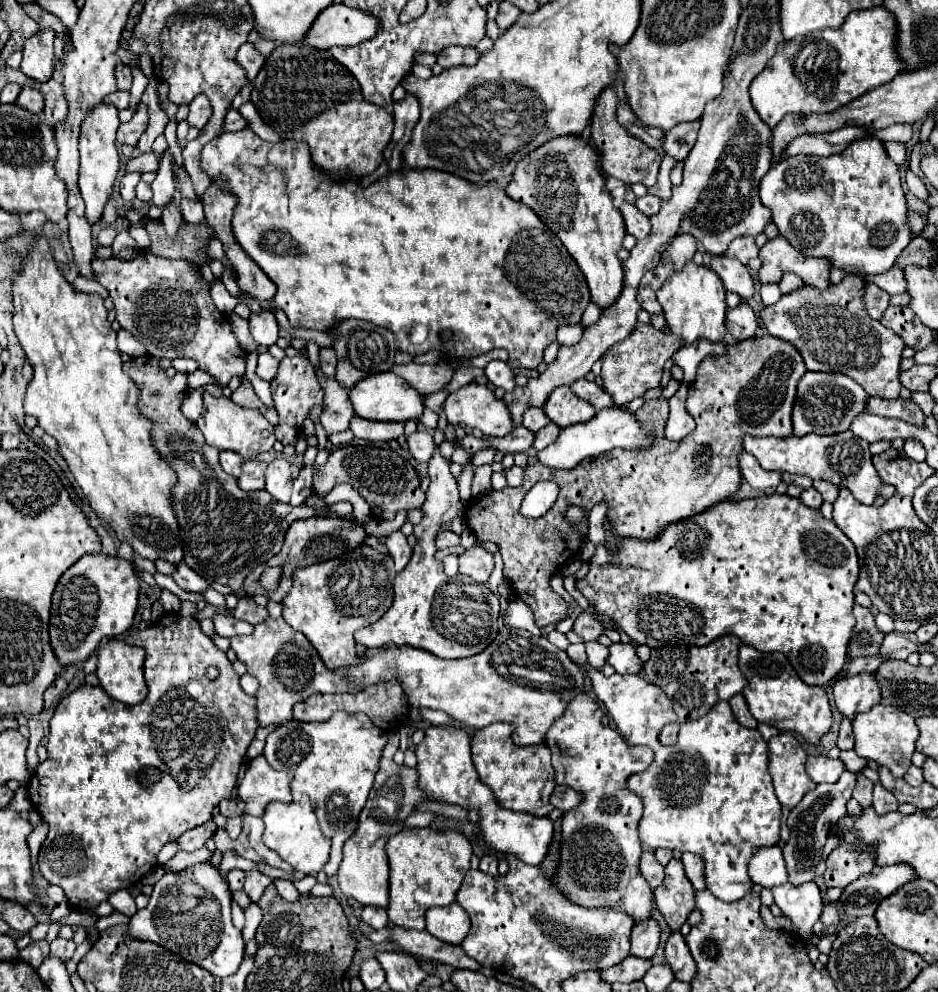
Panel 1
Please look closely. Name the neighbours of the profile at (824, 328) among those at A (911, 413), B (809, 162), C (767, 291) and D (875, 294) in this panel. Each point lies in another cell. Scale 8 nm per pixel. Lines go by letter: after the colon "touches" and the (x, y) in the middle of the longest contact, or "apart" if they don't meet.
A: touches (884, 397)
B: touches (854, 273)
C: touches (775, 302)
D: touches (865, 305)

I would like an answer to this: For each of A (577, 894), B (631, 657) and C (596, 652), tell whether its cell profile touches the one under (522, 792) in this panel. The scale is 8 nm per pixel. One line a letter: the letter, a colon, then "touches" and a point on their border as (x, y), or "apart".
A: touches (551, 762)
B: apart
C: apart

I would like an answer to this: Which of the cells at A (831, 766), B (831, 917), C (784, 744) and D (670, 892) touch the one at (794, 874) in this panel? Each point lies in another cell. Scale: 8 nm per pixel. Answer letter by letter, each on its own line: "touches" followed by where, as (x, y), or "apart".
A: touches (832, 782)
B: apart
C: touches (803, 796)
D: apart

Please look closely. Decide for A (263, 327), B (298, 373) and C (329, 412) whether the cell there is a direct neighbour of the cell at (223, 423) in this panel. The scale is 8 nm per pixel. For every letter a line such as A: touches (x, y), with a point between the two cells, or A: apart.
A: apart
B: touches (274, 434)
C: apart

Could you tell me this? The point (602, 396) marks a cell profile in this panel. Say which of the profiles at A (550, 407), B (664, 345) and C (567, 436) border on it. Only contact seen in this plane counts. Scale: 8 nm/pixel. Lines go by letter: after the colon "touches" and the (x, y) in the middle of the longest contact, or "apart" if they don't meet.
A: touches (582, 398)
B: touches (609, 394)
C: touches (605, 407)

